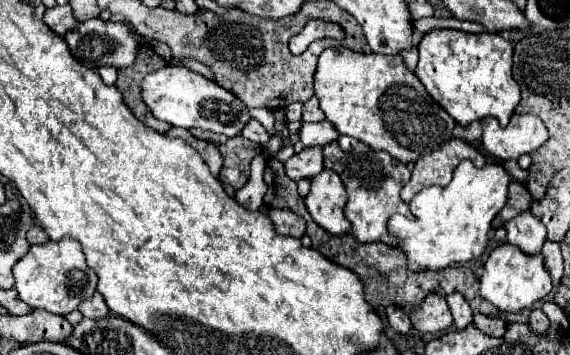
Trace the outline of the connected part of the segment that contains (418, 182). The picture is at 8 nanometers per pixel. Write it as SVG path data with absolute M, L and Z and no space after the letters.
M451 138L449 142L443 142L439 150L433 150L431 154L425 154L415 162L411 180L401 188L401 200L409 202L419 190L433 184L445 186L447 182L451 182L453 170L461 160L477 162L477 166L487 164L485 156L471 144L459 138Z

